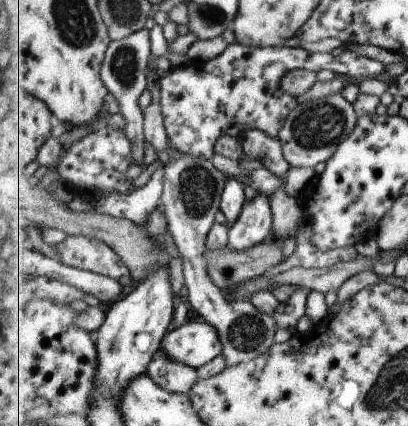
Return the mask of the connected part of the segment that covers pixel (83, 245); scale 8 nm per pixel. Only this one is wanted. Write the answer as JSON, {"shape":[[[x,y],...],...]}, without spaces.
{"shape":[[[67,236],[55,246],[62,257],[60,263],[68,267],[93,271],[112,279],[131,275],[130,269],[116,250],[112,249],[111,245],[106,245],[104,241],[84,236]]]}

